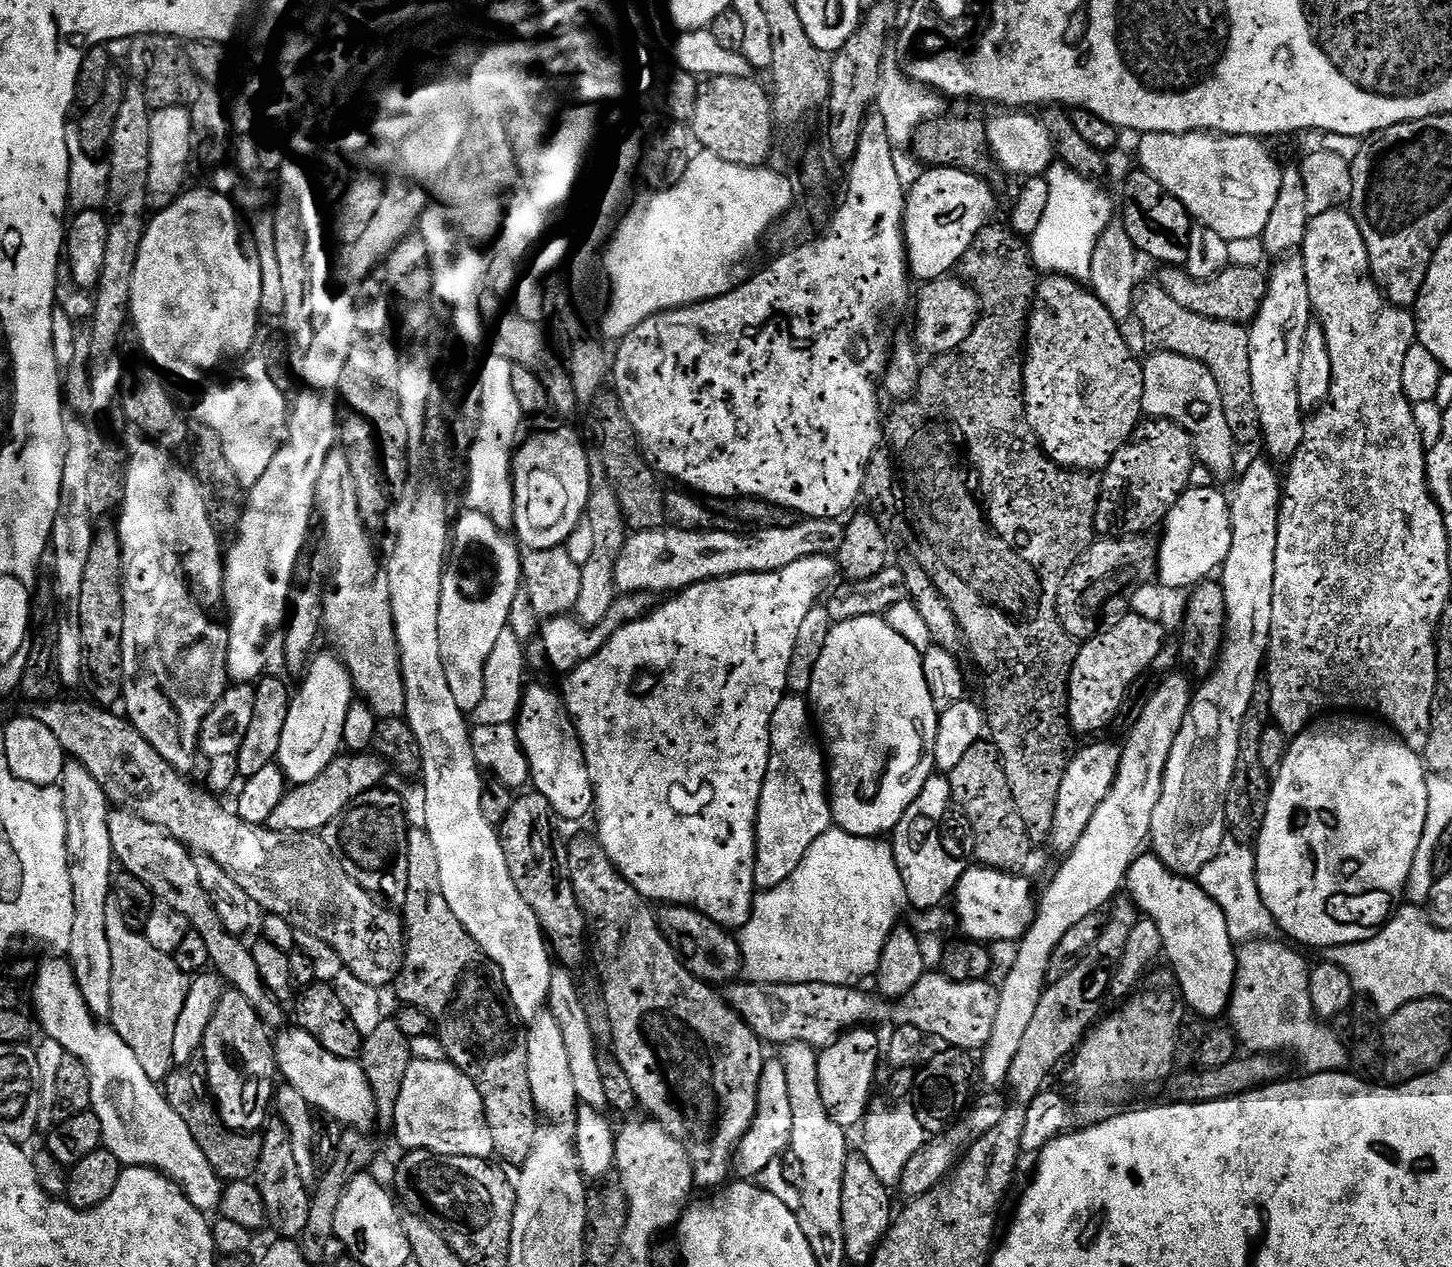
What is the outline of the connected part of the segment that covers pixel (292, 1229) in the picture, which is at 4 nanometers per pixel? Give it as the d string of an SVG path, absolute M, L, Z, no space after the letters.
M279 1118L269 1119L262 1129L262 1152L256 1167L254 1183L262 1194L270 1228L272 1224L274 1231L281 1232L284 1236L300 1238L306 1230L312 1198L309 1185L304 1184L302 1174L298 1174L294 1146L290 1142L290 1130L286 1130Z

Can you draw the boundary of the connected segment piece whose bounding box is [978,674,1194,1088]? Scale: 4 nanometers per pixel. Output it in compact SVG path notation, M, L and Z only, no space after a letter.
M1169 674L1159 681L1154 698L1150 698L1146 710L1142 710L1142 718L1138 718L1132 731L1127 733L1128 742L1123 743L1120 769L1116 772L1116 782L1110 794L1092 815L1090 826L1078 840L1076 849L1063 859L1064 865L1049 882L1044 897L1039 897L1036 921L1018 942L1017 948L1020 949L1016 952L1016 961L1004 980L1004 986L1001 985L992 1041L984 1045L984 1060L982 1056L978 1064L979 1075L982 1080L984 1076L990 1087L1003 1085L1008 1079L1010 1066L1026 1035L1026 1026L1030 1026L1030 1018L1034 1018L1034 1010L1038 1010L1058 942L1062 942L1065 934L1073 926L1078 926L1082 918L1107 909L1121 895L1130 866L1143 849L1140 847L1149 843L1154 810L1158 807L1158 798L1162 798L1170 750L1174 748L1174 738L1178 738L1182 730L1193 695L1193 689L1188 689L1180 674Z

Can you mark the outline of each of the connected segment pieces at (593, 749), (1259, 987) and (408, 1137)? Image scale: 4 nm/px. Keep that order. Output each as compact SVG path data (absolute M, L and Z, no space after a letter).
M835 555L811 556L810 558L802 558L798 562L794 562L790 566L786 566L777 572L751 572L750 574L738 574L737 576L724 576L720 580L703 580L701 584L692 584L689 588L683 589L675 598L668 598L664 605L657 607L646 616L640 617L639 620L633 620L631 624L625 624L624 627L615 629L609 635L608 640L601 646L600 651L590 659L584 660L571 672L567 673L568 680L562 687L562 699L568 705L568 714L572 718L572 723L576 725L576 735L580 737L580 743L584 746L584 754L588 757L588 769L590 770L590 778L592 785L596 791L596 802L594 805L594 817L596 816L596 828L598 839L604 848L604 855L612 859L612 864L618 869L620 875L626 877L630 884L636 887L637 892L641 894L649 894L648 892L664 892L664 900L670 904L686 904L689 908L696 908L700 912L704 912L714 922L724 925L729 930L739 930L743 928L744 923L752 916L752 907L754 905L754 897L758 892L758 871L756 860L758 857L758 839L757 825L760 814L760 798L766 791L766 783L764 779L768 776L768 767L773 767L774 752L772 756L772 728L774 732L774 721L777 719L778 713L781 711L780 703L784 700L784 695L788 692L788 675L792 672L792 659L796 656L796 647L800 644L800 631L804 628L804 623L808 620L808 615L812 612L812 607L816 604L816 599L823 594L828 588L828 583L836 576L836 559Z
M1254 940L1237 949L1235 990L1228 1011L1237 1041L1252 1054L1280 1054L1282 1050L1298 1052L1303 1071L1309 1075L1347 1071L1351 1065L1347 1043L1344 1044L1324 1025L1327 1023L1313 1010L1310 966L1295 947L1284 944L1274 940Z
M444 1058L439 1060L413 1059L412 1065L406 1070L406 1078L402 1078L402 1090L398 1094L398 1102L396 1103L394 1134L396 1134L396 1140L404 1147L404 1150L424 1148L427 1152L438 1152L453 1156L483 1156L485 1158L491 1157L494 1152L494 1138L490 1134L490 1126L486 1122L486 1114L484 1113L484 1103L478 1094L475 1082L461 1068L456 1067L455 1064Z

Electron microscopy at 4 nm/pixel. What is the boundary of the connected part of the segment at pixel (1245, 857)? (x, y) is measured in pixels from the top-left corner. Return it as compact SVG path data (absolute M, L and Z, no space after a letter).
M1236 838L1225 839L1217 856L1200 871L1198 883L1203 892L1218 902L1222 914L1226 914L1226 926L1233 942L1239 941L1240 936L1252 936L1255 932L1277 931L1276 921L1270 910L1266 910L1266 902L1262 902L1262 894L1258 890L1256 853L1251 843Z

